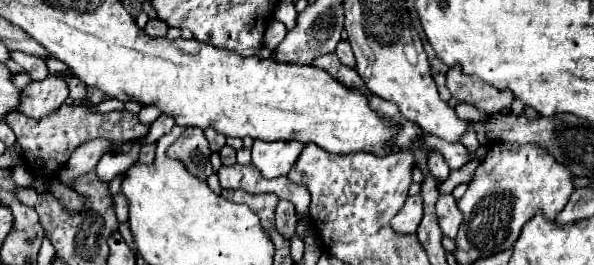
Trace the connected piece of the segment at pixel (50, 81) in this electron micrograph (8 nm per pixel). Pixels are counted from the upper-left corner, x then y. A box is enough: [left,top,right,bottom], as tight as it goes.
[20,76,70,118]

